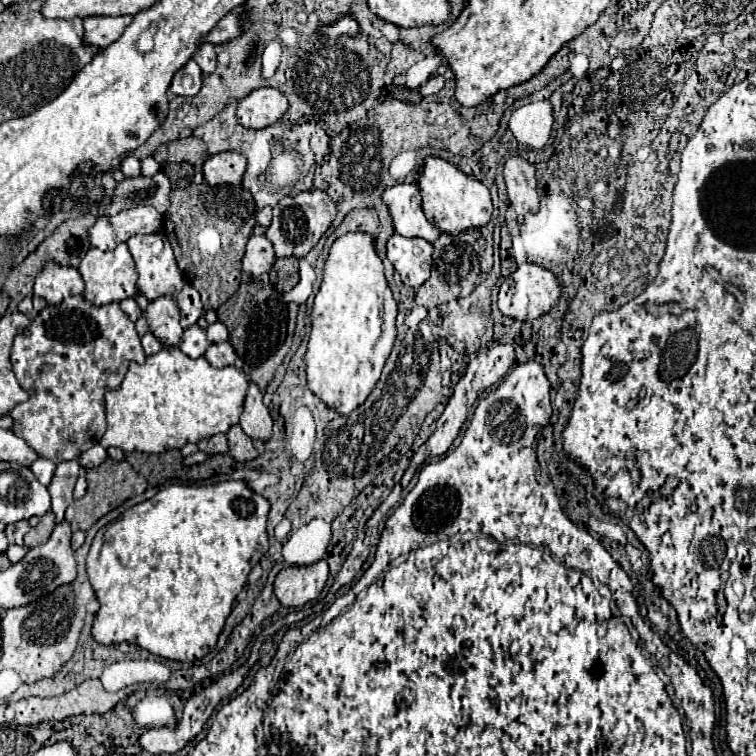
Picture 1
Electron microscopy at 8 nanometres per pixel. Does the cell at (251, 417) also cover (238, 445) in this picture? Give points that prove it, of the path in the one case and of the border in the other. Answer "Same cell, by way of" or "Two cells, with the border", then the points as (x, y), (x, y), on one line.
Two cells, with the border (239, 424), (241, 426), (241, 429), (243, 430), (243, 433), (245, 433), (245, 435), (248, 435), (251, 439), (253, 439), (254, 442), (258, 444)

